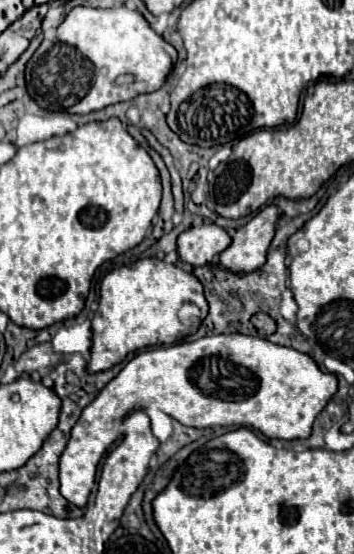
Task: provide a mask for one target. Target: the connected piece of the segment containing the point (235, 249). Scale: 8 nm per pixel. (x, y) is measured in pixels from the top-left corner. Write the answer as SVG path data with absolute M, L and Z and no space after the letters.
M278 206L262 208L248 224L236 230L232 244L220 254L220 264L238 274L260 268L266 262L266 250L274 238L278 216Z

